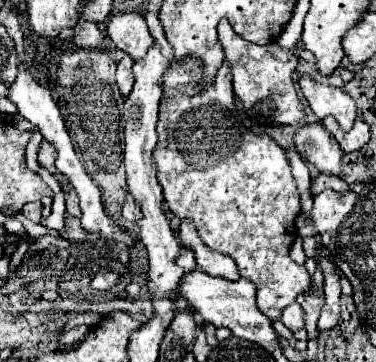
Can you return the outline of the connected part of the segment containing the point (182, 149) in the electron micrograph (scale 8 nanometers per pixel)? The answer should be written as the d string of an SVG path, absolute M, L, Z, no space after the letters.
M187 56L187 60L171 60L171 68L163 74L163 100L161 100L161 110L159 110L159 122L157 122L157 134L159 134L159 142L155 146L155 162L157 162L157 180L159 184L163 186L163 198L165 202L169 204L169 210L177 216L177 218L191 218L197 226L197 232L199 232L199 238L209 246L213 248L215 252L221 252L221 254L227 254L231 256L235 262L237 262L237 268L239 268L239 274L241 278L247 278L251 280L253 284L257 284L257 306L259 310L271 320L279 320L281 318L281 312L295 302L297 294L305 292L309 286L311 286L311 276L309 272L305 270L305 266L299 266L295 264L291 258L289 258L289 248L295 240L295 218L299 214L297 210L297 200L299 200L299 192L297 192L297 186L295 186L295 180L293 180L293 174L291 174L291 168L289 168L289 160L285 156L285 150L275 144L275 140L271 140L267 134L253 134L249 130L245 130L239 122L237 122L237 108L235 108L235 94L231 92L231 74L227 72L227 62L223 62L223 66L219 68L217 76L213 82L205 82L203 80L203 64L199 64L199 60L191 60L191 56Z

